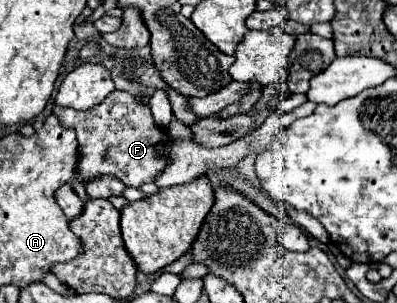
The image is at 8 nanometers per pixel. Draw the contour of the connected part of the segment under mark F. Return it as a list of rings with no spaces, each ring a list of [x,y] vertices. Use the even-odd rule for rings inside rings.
[[[114,89],[102,105],[96,105],[88,111],[76,111],[68,107],[54,107],[52,113],[60,119],[64,127],[74,127],[80,143],[80,163],[76,177],[84,183],[100,175],[112,175],[120,179],[126,187],[140,187],[158,175],[166,161],[160,151],[168,145],[168,137],[154,125],[150,107],[134,101],[126,91]]]

